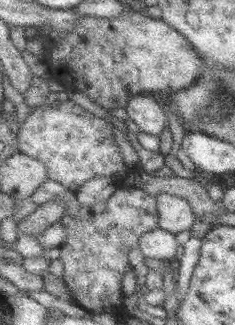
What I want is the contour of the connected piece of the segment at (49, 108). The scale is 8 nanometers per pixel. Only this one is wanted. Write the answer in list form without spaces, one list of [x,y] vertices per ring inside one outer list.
[[[64,97],[54,104],[47,102],[42,106],[33,106],[32,109],[32,114],[22,124],[20,151],[46,162],[50,177],[53,180],[58,181],[76,193],[86,183],[98,177],[112,177],[115,181],[120,181],[119,173],[125,167],[128,167],[130,172],[134,171],[125,163],[125,157],[121,153],[121,145],[119,145],[117,137],[113,135],[113,126],[103,117],[97,117],[95,113],[87,111],[85,107],[81,107],[79,103],[67,100]]]

